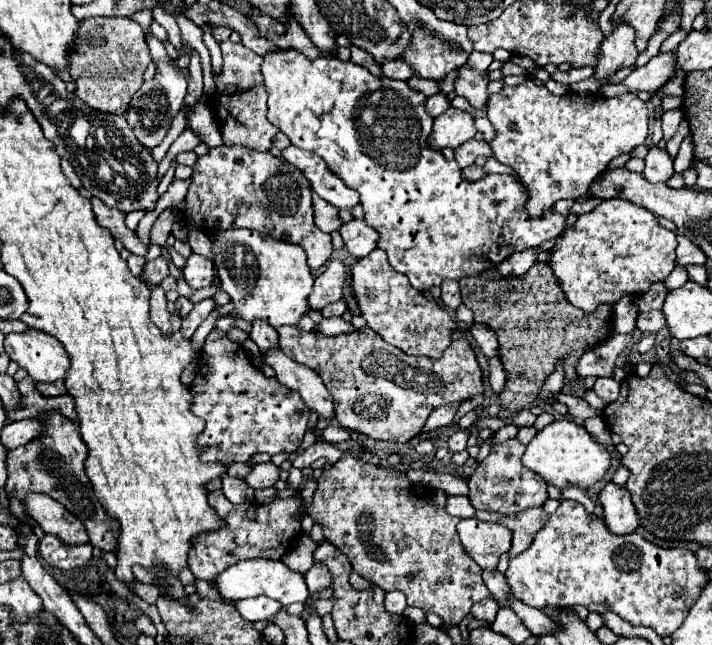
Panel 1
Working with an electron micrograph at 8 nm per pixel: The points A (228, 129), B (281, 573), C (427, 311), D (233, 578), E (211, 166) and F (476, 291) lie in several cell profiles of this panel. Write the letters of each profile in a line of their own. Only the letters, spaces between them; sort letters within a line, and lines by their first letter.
A
B D
C
E
F

